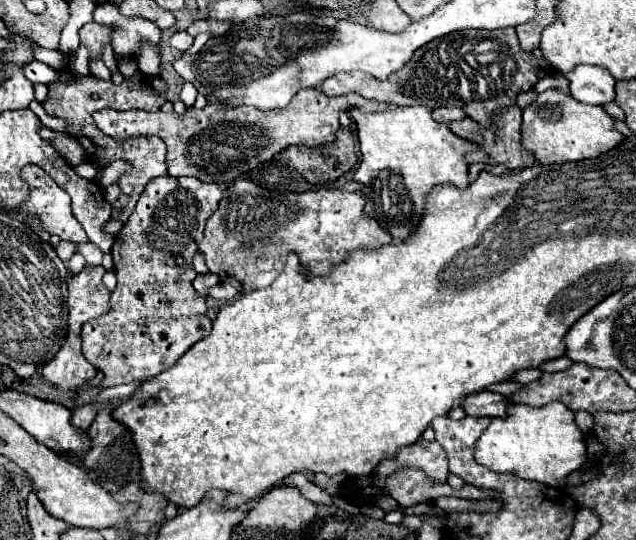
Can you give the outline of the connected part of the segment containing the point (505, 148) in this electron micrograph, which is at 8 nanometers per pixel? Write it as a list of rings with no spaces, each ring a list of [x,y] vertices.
[[[512,105],[512,107],[504,107],[504,109],[500,109],[496,113],[496,131],[480,127],[470,117],[464,117],[460,121],[454,121],[448,127],[456,135],[460,135],[460,137],[464,137],[464,139],[468,139],[472,143],[478,143],[478,150],[465,155],[466,161],[469,164],[486,163],[490,165],[506,165],[510,171],[514,171],[514,169],[530,167],[534,163],[534,157],[520,145],[520,125],[522,125],[522,109],[518,105]]]

